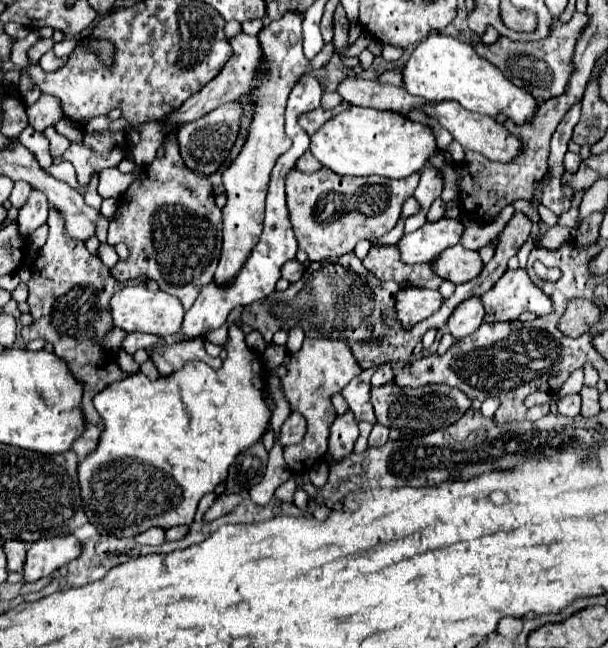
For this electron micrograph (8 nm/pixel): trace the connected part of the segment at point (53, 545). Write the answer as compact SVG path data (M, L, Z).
M73 534L37 540L27 552L27 562L23 568L25 582L37 582L39 578L49 576L63 564L69 564L71 560L81 556L81 552L83 546Z

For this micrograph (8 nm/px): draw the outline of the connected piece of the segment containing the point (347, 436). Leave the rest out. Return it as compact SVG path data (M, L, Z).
M349 410L347 414L337 416L329 436L329 464L335 464L337 460L349 456L353 452L353 444L357 436L359 436L359 430L353 418L353 412Z

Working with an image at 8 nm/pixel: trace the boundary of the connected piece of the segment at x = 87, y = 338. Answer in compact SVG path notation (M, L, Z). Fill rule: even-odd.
M53 206L49 208L47 226L49 238L41 248L41 256L37 256L37 260L33 262L31 278L27 282L27 304L35 322L31 326L23 326L21 336L25 342L45 338L53 344L55 356L61 358L69 366L73 378L83 384L81 410L85 418L101 426L101 418L93 408L93 396L101 388L111 384L111 372L105 370L107 356L97 354L97 348L101 348L99 340L113 328L113 324L109 324L109 296L121 290L123 284L109 276L109 268L103 266L103 262L95 254L91 254L81 240L73 240L71 236L67 236L63 216Z

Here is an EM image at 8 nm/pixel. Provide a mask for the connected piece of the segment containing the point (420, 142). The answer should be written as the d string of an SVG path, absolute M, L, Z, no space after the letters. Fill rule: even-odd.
M347 108L327 120L311 136L311 154L339 176L385 176L405 178L425 166L437 150L435 136L423 124L415 124L397 112L381 112L373 108Z

